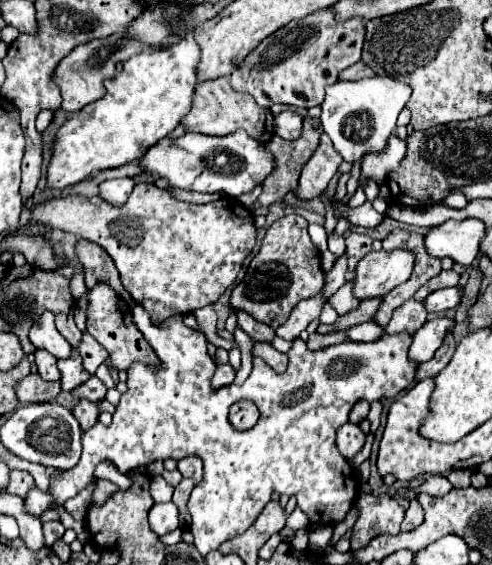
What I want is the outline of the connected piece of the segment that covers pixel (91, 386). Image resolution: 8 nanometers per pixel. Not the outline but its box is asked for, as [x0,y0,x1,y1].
[71,377,107,403]

